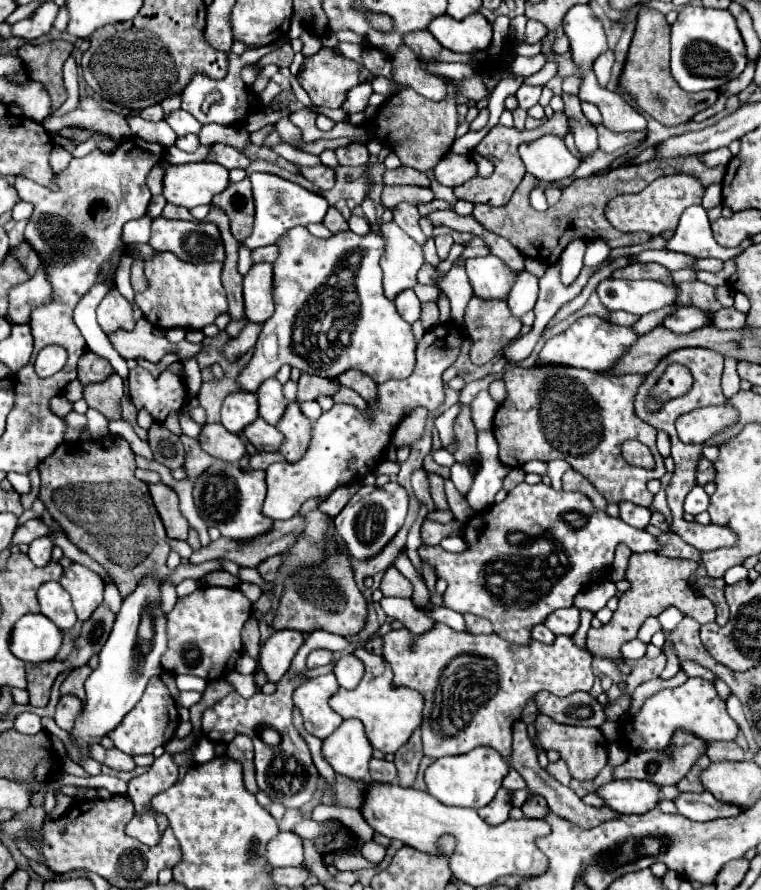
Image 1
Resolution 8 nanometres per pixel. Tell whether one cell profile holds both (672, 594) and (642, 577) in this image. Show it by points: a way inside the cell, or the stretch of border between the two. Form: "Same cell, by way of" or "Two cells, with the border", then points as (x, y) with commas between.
Same cell, by way of (659, 581)

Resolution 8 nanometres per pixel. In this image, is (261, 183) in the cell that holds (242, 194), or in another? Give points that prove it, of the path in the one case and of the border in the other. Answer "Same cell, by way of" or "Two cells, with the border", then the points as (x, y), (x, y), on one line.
Two cells, with the border (243, 243), (249, 237), (249, 234), (252, 234), (253, 222), (255, 219), (255, 203), (253, 198), (253, 191), (250, 180), (247, 178)

